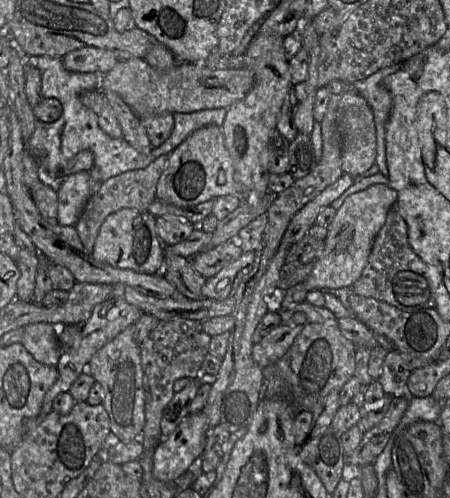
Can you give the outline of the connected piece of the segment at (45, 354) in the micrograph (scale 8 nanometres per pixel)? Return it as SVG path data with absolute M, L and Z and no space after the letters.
M37 322L23 327L22 344L33 358L44 365L56 366L62 352L58 327Z

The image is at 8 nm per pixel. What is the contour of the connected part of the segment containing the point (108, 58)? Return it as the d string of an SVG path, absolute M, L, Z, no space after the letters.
M84 47L62 57L66 70L79 73L101 72L106 74L118 61L119 59L113 53L96 47Z

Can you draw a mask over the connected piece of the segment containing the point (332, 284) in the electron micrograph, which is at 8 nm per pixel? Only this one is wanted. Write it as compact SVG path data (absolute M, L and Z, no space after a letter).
M375 184L347 197L336 211L324 240L324 251L303 282L307 292L351 287L364 270L374 238L384 225L389 209L396 204L398 193L389 186Z

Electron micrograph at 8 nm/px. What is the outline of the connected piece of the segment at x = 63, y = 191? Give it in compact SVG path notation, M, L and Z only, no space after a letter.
M81 171L64 177L57 187L57 193L58 223L63 226L75 225L91 196L88 172Z

